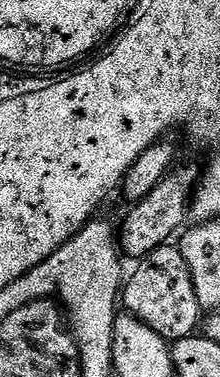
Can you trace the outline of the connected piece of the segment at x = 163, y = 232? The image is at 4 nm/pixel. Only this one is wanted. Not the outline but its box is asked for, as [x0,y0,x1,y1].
[119,166,202,261]

